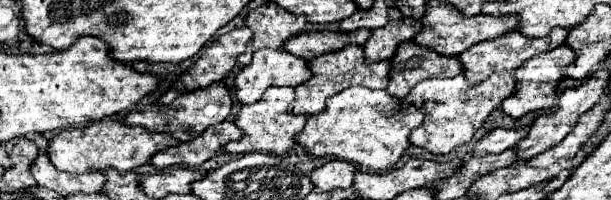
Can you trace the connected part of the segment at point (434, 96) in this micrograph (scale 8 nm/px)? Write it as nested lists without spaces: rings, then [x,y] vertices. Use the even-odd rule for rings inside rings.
[[[463,75],[453,79],[427,79],[421,81],[413,91],[405,97],[405,103],[425,107],[425,121],[419,129],[411,131],[411,143],[427,149],[429,153],[449,153],[451,149],[471,141],[473,133],[485,123],[485,119],[501,107],[501,101],[513,95],[515,83],[513,75],[491,75],[479,85],[469,85]]]

